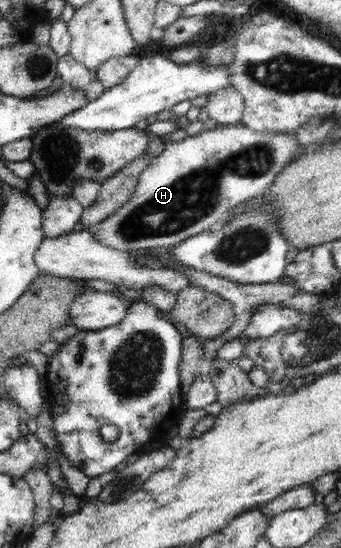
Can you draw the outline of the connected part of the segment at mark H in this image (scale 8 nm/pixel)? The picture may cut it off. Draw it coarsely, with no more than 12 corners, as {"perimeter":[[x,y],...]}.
{"perimeter":[[240,122],[169,141],[97,225],[170,249],[262,195],[296,134]]}

